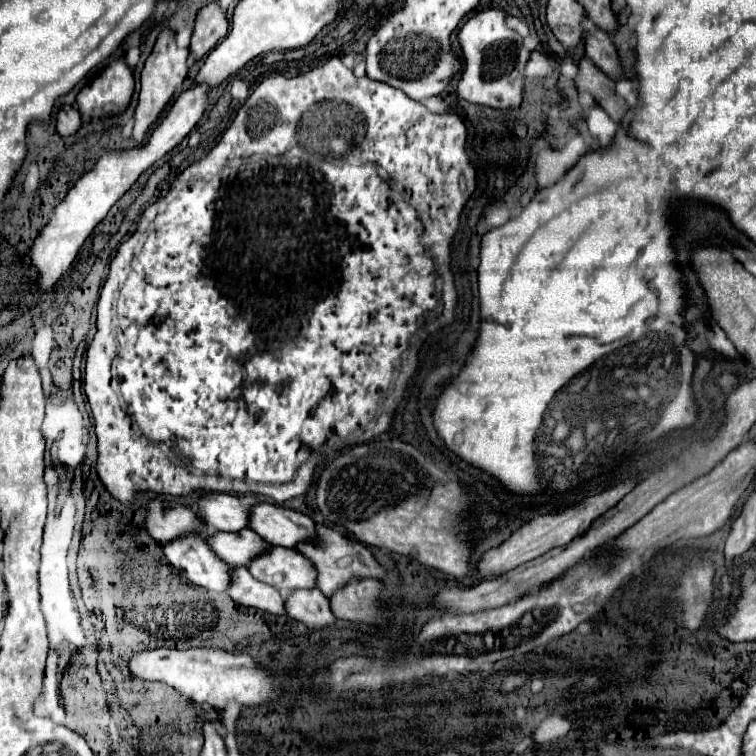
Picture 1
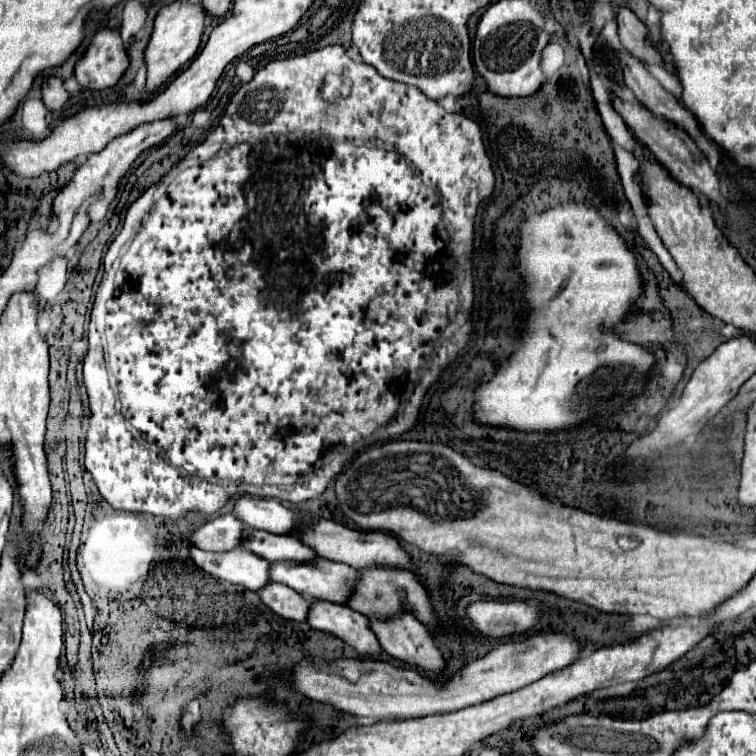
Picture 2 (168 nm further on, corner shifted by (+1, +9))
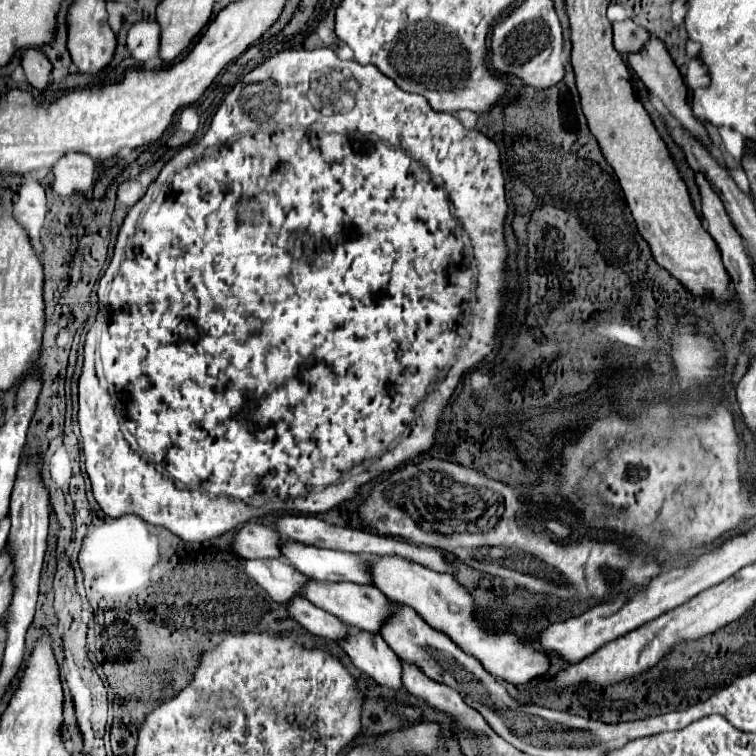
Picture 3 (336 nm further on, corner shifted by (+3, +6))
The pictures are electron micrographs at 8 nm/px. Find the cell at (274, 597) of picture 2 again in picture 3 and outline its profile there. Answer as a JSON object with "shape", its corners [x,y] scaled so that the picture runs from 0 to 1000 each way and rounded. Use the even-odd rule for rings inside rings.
{"shape":[[[399,790],[381,798],[381,811],[394,824],[399,824],[410,837],[421,843],[431,843],[439,848],[455,848],[466,837],[466,832],[458,824],[452,824],[444,813],[431,811],[429,806],[418,803],[415,798]]]}

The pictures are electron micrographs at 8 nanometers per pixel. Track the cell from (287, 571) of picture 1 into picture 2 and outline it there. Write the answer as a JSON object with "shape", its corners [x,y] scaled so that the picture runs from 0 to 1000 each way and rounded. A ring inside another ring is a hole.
{"shape":[[[421,735],[421,741],[415,741],[415,746],[384,746],[376,741],[368,741],[362,746],[357,746],[357,767],[360,770],[373,770],[378,775],[384,775],[386,780],[392,780],[394,786],[407,786],[418,794],[434,794],[434,796],[447,796],[447,799],[458,799],[460,788],[466,786],[466,775],[474,765],[474,757],[458,746],[447,746],[442,741],[431,741],[426,735]]]}

